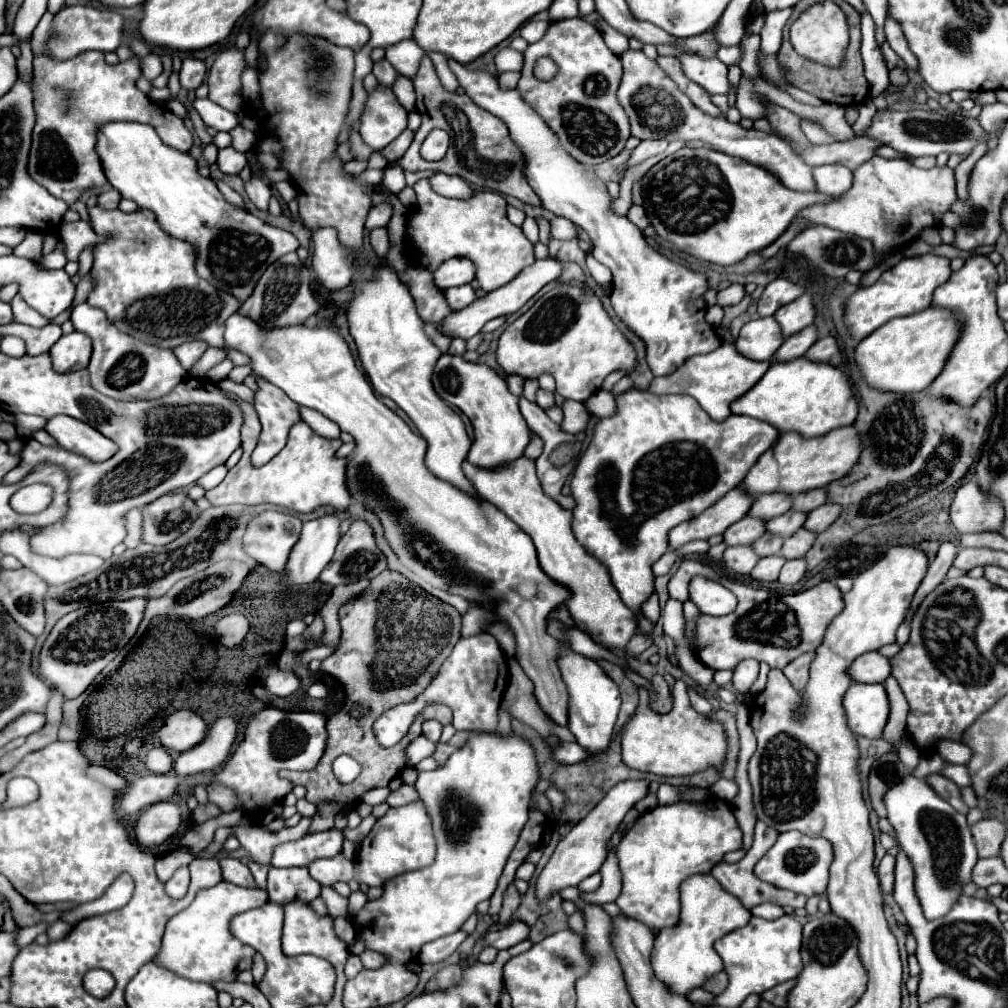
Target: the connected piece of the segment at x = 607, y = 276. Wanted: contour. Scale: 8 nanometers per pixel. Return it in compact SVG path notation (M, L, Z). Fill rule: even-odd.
M591 253L587 256L586 263L590 274L598 284L603 286L611 283L611 280L612 280L611 271L607 267L599 263L591 255Z

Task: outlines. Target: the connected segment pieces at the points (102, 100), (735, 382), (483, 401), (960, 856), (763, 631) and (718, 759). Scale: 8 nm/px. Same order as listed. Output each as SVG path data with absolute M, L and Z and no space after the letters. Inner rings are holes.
M44 13L32 33L34 51L34 109L36 127L30 151L30 173L54 197L62 197L72 205L86 189L102 187L108 183L100 157L96 155L96 135L108 121L136 121L148 123L156 129L158 137L172 149L188 153L192 147L192 133L184 121L164 105L160 107L148 95L136 89L134 81L140 77L138 57L108 65L102 51L84 51L68 61L52 61L46 53L52 15Z
M722 343L712 353L690 357L672 375L654 379L650 385L650 391L658 393L658 395L662 395L662 393L692 395L714 421L724 421L726 417L730 417L730 403L734 399L738 399L742 393L746 393L766 373L768 367L770 367L768 361L752 361L752 359L740 357L732 343Z
M446 353L436 361L432 383L436 393L446 403L460 407L460 411L474 425L474 443L468 453L470 463L492 469L524 453L524 447L530 441L530 429L518 409L516 397L508 391L504 377L500 377L492 367L482 363L470 363L462 355Z
M906 773L900 783L884 793L888 821L896 829L898 845L910 857L916 873L916 895L928 919L944 917L956 897L962 895L960 885L970 881L970 871L978 859L966 817L954 811L924 779Z
M682 561L680 569L668 583L670 597L676 601L686 601L688 583L692 577L702 575L726 585L732 593L738 595L738 607L734 613L724 617L698 615L696 617L696 657L710 669L734 669L746 657L768 663L772 669L784 669L798 655L814 651L822 641L828 625L844 609L842 593L830 581L822 581L812 589L794 595L774 595L766 589L752 589L742 583L726 581L724 575L716 573L712 567L706 567L696 561Z
M682 679L674 685L674 707L670 713L660 715L648 709L648 691L638 687L639 705L622 735L622 759L628 767L654 773L660 777L688 777L710 767L722 769L728 753L728 735L716 717L696 713L686 695Z

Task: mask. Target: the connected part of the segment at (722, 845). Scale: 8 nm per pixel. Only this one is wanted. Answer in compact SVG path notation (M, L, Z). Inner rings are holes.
M670 803L658 805L652 811L646 811L638 817L632 829L622 837L616 855L622 873L622 893L616 899L620 911L632 919L642 921L650 929L672 927L680 915L680 883L696 873L710 873L712 865L716 865L728 851L736 851L742 847L742 831L738 821L732 815L732 809L718 809L718 803Z

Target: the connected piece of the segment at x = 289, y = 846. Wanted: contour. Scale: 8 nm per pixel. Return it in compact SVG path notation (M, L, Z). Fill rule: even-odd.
M328 829L306 835L298 841L282 843L274 849L270 866L277 868L302 867L319 858L336 857L342 851L342 831Z

